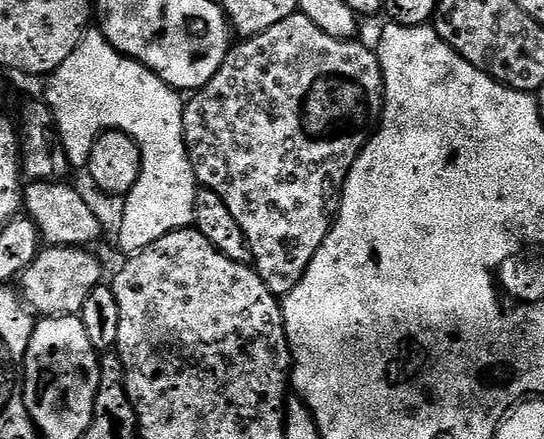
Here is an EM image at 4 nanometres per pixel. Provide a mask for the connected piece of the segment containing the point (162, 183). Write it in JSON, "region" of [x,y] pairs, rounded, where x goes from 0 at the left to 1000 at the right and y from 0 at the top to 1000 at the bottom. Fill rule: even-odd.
{"region":[[[182,71],[158,73],[145,107],[116,134],[88,185],[90,205],[79,214],[79,228],[101,262],[116,335],[123,335],[123,362],[136,387],[154,387],[162,378],[167,335],[175,335],[182,308],[199,294],[217,294],[241,308],[259,337],[259,396],[244,433],[228,451],[230,478],[222,485],[222,524],[215,531],[215,558],[230,581],[278,563],[278,554],[285,554],[285,544],[300,544],[300,535],[349,519],[358,506],[358,453],[366,424],[340,333],[335,214],[287,175],[268,148],[243,139],[217,116]]]}

